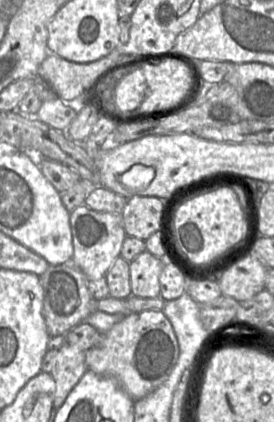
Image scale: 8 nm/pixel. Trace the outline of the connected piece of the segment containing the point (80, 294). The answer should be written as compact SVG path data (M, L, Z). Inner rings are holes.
M72 263L49 265L39 276L43 288L43 316L50 337L65 335L96 310L96 300L88 290L86 275Z

